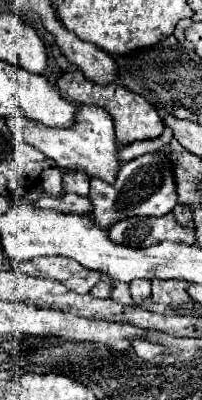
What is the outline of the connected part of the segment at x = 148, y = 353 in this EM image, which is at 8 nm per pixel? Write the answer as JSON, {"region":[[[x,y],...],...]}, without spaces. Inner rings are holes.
{"region":[[[134,339],[132,341],[132,345],[134,345],[134,351],[138,351],[138,355],[140,357],[154,357],[156,353],[160,353],[160,347],[158,345],[154,345],[154,343],[150,343],[150,341],[142,341],[142,339]]]}

